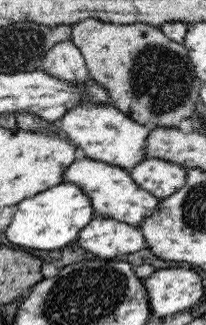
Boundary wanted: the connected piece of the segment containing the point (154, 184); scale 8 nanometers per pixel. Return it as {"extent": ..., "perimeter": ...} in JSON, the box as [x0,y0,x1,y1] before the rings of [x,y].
{"extent":[128,159,187,199],"perimeter":[[[146,159],[128,172],[137,185],[158,199],[179,190],[187,175],[185,168],[160,159]]]}

